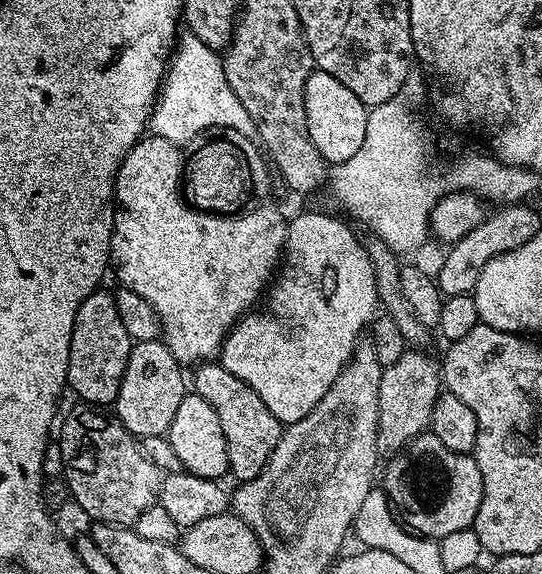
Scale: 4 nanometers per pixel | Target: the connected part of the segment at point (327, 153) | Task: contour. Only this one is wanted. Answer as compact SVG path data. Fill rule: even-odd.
M314 69L304 84L304 112L308 120L308 136L328 164L337 164L356 156L360 144L364 144L364 132L368 132L370 110L351 90L344 88L336 76Z

